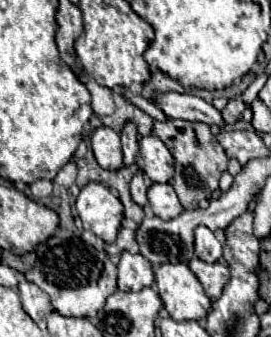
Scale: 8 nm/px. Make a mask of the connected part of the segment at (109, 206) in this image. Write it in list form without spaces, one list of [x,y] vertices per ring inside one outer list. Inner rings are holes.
[[[87,183],[77,197],[77,215],[83,229],[93,231],[105,243],[113,243],[123,219],[121,201],[101,183]]]

